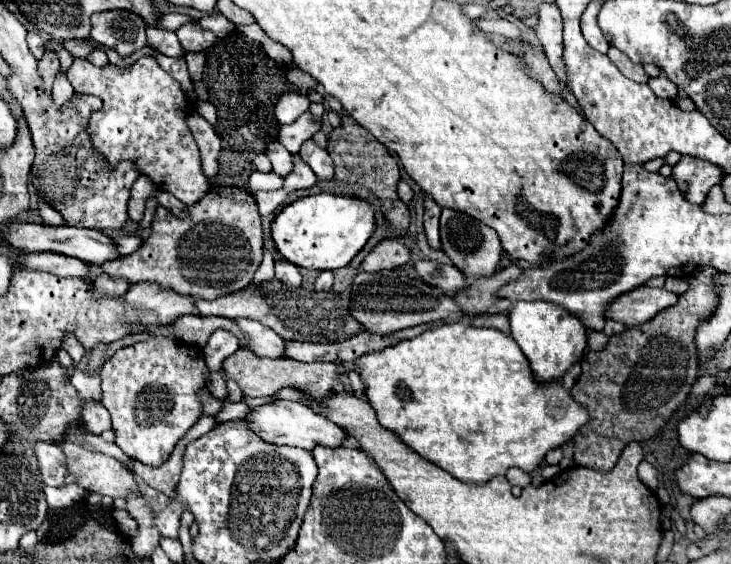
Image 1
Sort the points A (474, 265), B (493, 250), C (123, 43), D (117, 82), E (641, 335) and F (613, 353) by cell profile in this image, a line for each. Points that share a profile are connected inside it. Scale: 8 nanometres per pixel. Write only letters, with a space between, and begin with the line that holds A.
A B
C
D
E F

